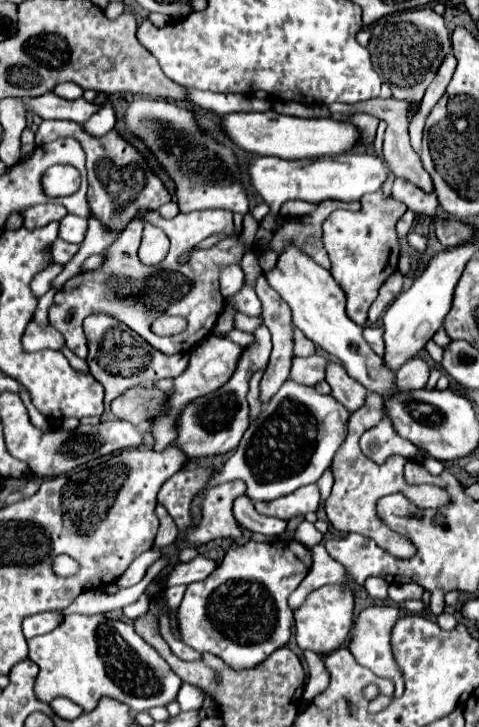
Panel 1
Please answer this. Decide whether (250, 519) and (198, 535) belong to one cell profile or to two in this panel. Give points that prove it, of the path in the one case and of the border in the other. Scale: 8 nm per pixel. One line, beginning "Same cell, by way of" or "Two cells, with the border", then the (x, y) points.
Two cells, with the border (241, 526), (237, 524), (236, 518), (234, 517), (233, 502), (236, 500), (236, 497), (246, 494)

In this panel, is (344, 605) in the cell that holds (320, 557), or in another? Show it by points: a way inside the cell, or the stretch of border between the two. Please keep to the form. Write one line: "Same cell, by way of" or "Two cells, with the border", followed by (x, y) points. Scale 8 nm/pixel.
Two cells, with the border (293, 610), (298, 609), (298, 607), (306, 600), (306, 597), (312, 591), (315, 591), (316, 589), (323, 587), (324, 585), (349, 583)

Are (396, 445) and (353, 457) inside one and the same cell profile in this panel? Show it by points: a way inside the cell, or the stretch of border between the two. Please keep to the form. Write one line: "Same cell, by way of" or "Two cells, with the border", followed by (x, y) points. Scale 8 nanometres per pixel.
Two cells, with the border (365, 429), (360, 437), (359, 446), (362, 453), (369, 460), (374, 461), (378, 465), (385, 463), (386, 459), (393, 455), (401, 455), (408, 460)

